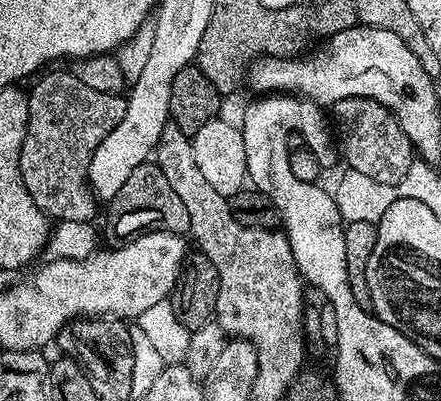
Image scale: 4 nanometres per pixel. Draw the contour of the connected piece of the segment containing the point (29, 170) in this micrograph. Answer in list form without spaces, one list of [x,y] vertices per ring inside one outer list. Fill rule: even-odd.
[[[62,68],[46,72],[51,74],[43,73],[37,79],[39,82],[29,87],[28,124],[18,167],[22,183],[47,219],[90,222],[94,210],[88,197],[86,169],[100,140],[120,124],[126,111],[126,99],[118,94],[96,92],[96,88],[88,88],[73,72],[65,74],[58,69]]]

